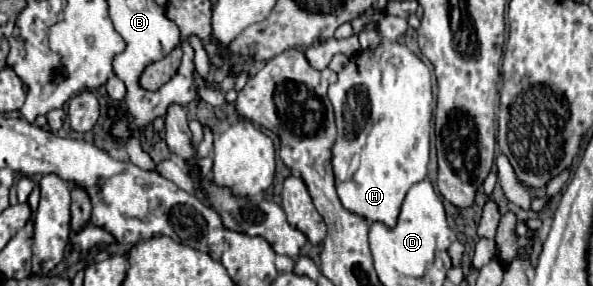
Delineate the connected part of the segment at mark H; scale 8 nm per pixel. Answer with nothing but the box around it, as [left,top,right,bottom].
[329,43,433,227]

